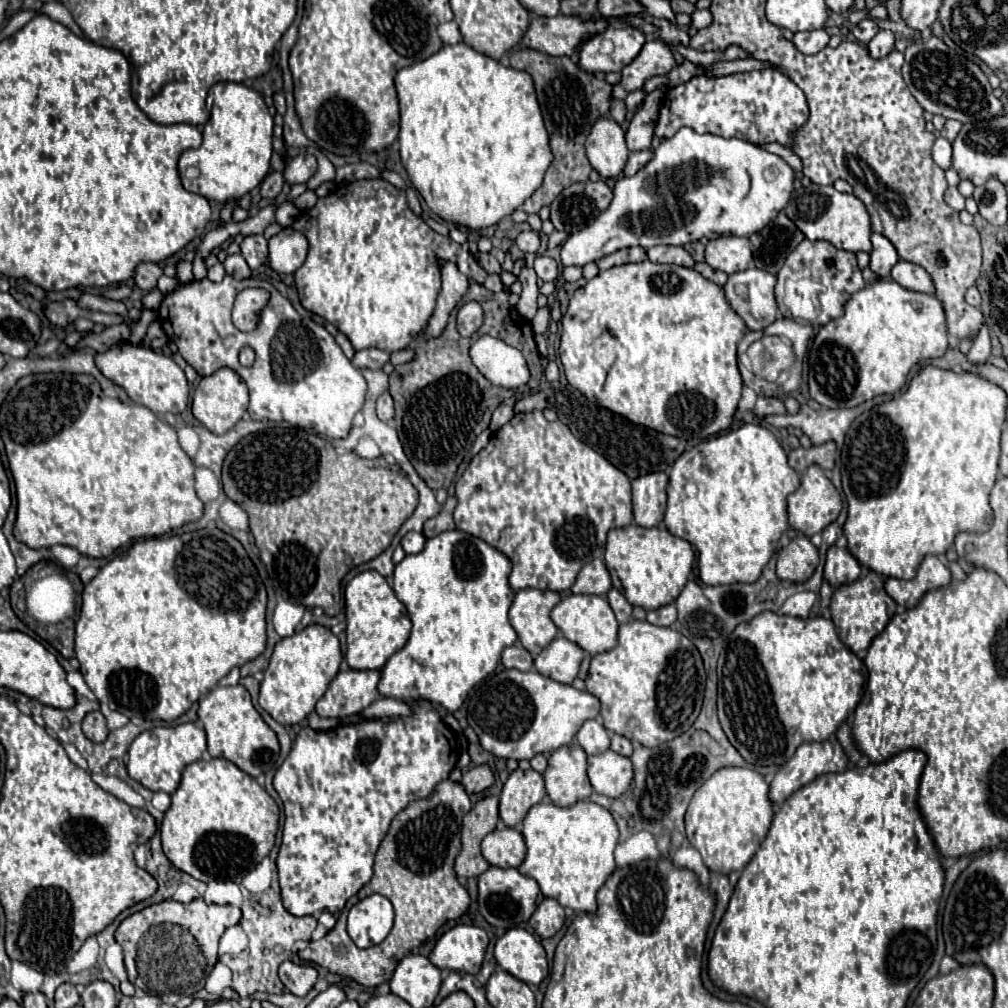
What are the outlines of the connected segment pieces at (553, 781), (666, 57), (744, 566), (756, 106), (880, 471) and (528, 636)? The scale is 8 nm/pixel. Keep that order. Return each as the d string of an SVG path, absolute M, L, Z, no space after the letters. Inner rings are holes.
M574 741L550 755L544 777L546 793L558 807L572 807L592 795L586 775L586 753Z
M648 41L646 47L642 47L638 59L634 59L630 65L622 69L620 85L632 93L644 85L646 79L654 75L666 75L674 67L674 57L664 41Z
M748 423L748 425L742 425L742 427L736 429L736 431L728 431L728 433L718 435L718 437L704 440L697 444L694 449L684 451L684 453L676 459L676 463L672 465L672 469L670 469L670 473L668 473L668 489L666 489L666 493L668 493L666 529L668 529L672 535L688 541L688 543L694 547L694 551L696 551L696 555L698 555L698 575L700 575L700 579L702 579L706 585L754 583L754 581L760 577L764 565L766 565L766 563L770 561L770 557L774 555L774 551L776 551L776 547L778 547L778 541L780 541L784 529L788 527L788 519L786 519L786 497L788 497L790 493L794 493L794 491L798 489L798 485L800 485L800 477L798 477L796 471L788 465L786 453L784 453L784 449L780 447L780 443L778 443L778 439L774 437L774 433L772 433L770 429L766 429L766 427L762 427L762 425L750 425L750 423Z
M760 69L718 79L696 75L688 83L668 89L654 133L660 139L668 139L680 127L690 127L696 133L736 137L756 145L776 141L790 147L794 131L802 127L806 119L808 105L800 87L776 69Z
M922 367L908 389L854 419L842 447L842 489L848 501L844 535L848 549L872 571L912 579L926 555L940 555L962 531L982 533L992 523L988 495L998 475L1000 431L1006 421L1006 391L974 373Z
M522 589L514 597L510 607L510 623L524 649L528 649L534 657L558 633L558 627L550 619L550 611L558 601L560 593L540 589Z

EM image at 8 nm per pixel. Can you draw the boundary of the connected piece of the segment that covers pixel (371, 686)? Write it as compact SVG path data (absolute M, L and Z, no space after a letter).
M340 671L316 705L320 717L344 719L364 711L376 697L380 671Z

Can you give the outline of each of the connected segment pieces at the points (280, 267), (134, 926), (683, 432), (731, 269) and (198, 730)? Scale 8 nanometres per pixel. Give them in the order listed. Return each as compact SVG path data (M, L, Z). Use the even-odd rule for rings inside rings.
M284 227L268 241L268 263L276 273L294 273L306 259L306 237L292 227Z
M194 899L188 905L178 903L178 901L162 901L156 905L150 905L138 913L132 913L126 917L120 927L116 929L116 941L124 949L124 963L128 971L128 979L136 983L138 987L138 977L146 983L146 993L152 995L164 995L164 993L178 993L178 995L196 995L204 983L206 977L210 975L214 963L218 961L218 941L220 935L240 923L242 911L234 905L208 905L204 899Z
M646 259L642 263L626 263L620 267L600 271L594 279L590 279L584 287L580 287L574 293L568 305L568 313L562 319L560 361L564 365L568 383L574 389L578 389L586 399L594 399L600 407L616 415L622 415L624 419L636 425L644 425L666 435L674 435L680 439L706 439L710 435L726 431L732 425L732 417L742 393L742 377L736 365L736 345L744 333L746 333L744 321L732 311L732 307L724 297L724 291L718 285L710 283L708 279L702 279L702 275L698 275L694 269L686 269L678 265L656 265Z
M736 235L712 239L706 245L704 257L712 269L724 271L728 275L744 271L748 269L748 261L752 259L750 241L746 237L736 237Z
M182 723L176 727L154 727L140 733L128 749L128 775L142 783L150 791L164 791L174 793L182 769L202 757L206 751L206 733L198 723Z

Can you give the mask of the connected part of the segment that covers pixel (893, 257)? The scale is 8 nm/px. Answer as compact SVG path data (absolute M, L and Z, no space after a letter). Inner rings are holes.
M872 233L872 251L870 251L870 269L878 275L878 277L888 277L890 269L894 267L894 263L898 261L898 253L894 249L894 245L878 233Z

